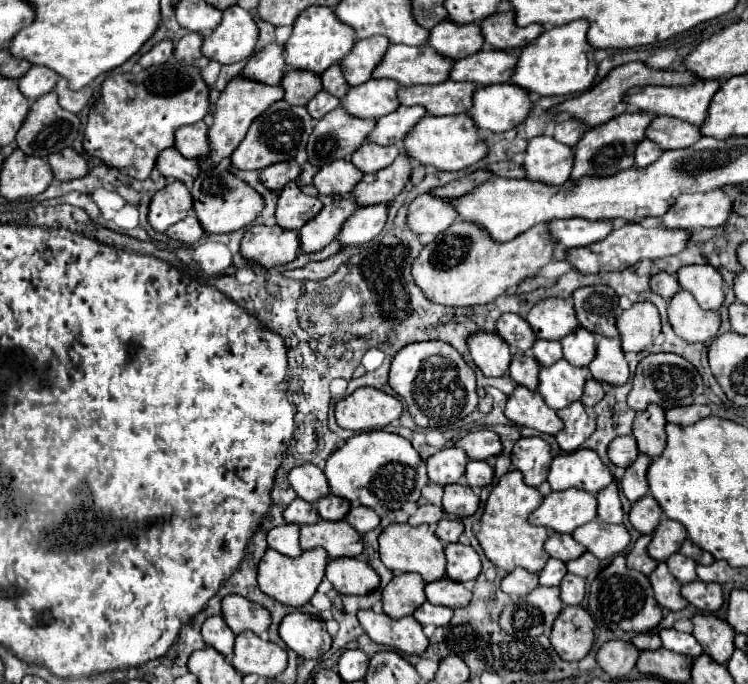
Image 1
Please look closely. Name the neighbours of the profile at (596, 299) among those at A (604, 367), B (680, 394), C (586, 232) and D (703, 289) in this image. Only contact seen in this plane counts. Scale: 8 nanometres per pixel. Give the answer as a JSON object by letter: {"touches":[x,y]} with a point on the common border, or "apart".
{"A":{"touches":[610,337]},"B":"apart","C":"apart","D":"apart"}

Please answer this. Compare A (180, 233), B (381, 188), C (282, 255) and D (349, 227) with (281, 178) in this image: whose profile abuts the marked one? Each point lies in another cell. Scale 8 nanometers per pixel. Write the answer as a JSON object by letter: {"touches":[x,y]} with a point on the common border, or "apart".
{"A":"apart","B":"apart","C":"apart","D":"apart"}

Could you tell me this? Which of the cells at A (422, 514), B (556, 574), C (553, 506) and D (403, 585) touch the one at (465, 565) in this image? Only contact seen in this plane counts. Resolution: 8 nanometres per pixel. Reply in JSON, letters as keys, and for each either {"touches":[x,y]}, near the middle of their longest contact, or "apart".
{"A":"apart","B":"apart","C":"apart","D":"apart"}

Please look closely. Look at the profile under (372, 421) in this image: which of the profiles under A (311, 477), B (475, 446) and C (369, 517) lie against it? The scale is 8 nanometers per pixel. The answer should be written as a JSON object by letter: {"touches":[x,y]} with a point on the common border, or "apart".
{"A":"apart","B":"apart","C":"apart"}

